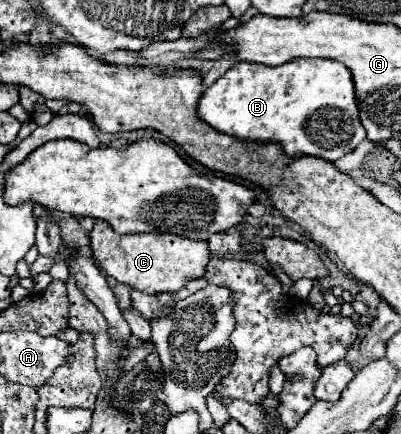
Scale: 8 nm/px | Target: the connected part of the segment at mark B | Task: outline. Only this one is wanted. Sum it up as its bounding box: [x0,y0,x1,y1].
[197,59,367,161]

